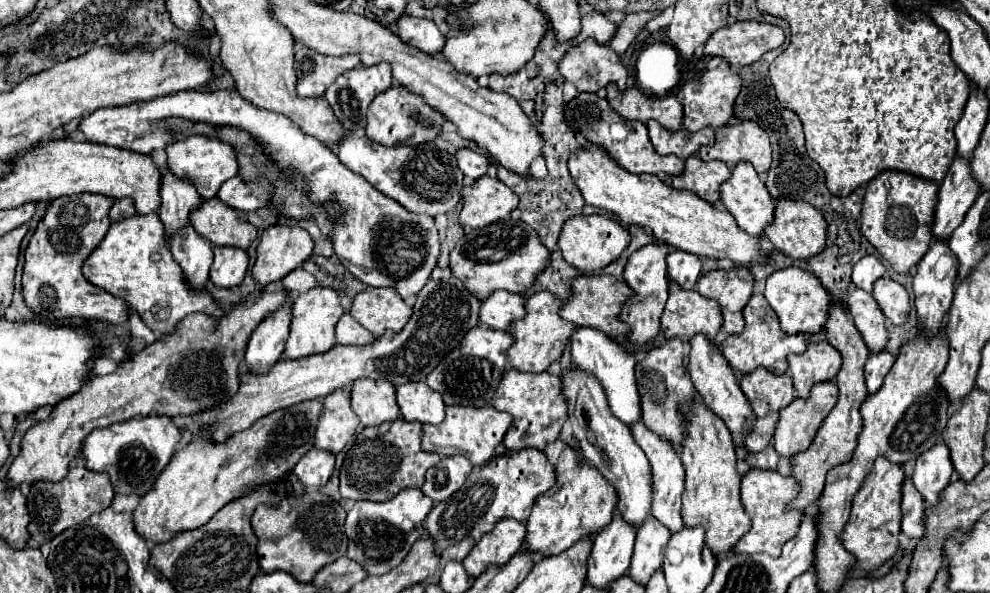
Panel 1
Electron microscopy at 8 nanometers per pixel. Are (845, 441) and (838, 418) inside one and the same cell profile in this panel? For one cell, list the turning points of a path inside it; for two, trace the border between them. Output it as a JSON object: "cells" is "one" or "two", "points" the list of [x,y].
{"cells":"one","points":[[841,443],[845,426]]}

